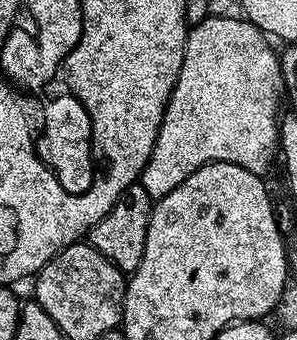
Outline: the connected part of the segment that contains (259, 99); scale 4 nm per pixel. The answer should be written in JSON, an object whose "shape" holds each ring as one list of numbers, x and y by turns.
{"shape":[[196,52,196,60,184,60,180,66,178,81,166,103,166,113,154,143,150,160,142,171,140,183,151,197,167,196,188,174,200,170,205,164,228,162,244,166,244,170,264,174,262,156,266,156,266,90,258,90,256,70,254,74,242,68,242,54,236,52]]}

